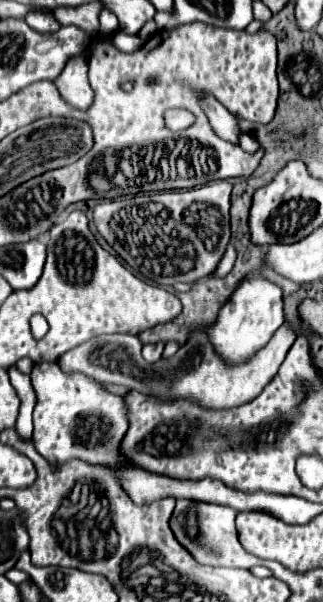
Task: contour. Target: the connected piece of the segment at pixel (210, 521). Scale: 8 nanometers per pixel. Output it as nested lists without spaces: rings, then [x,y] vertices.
[[[178,500],[176,510],[170,520],[170,528],[176,536],[176,540],[198,560],[200,564],[206,566],[224,566],[224,568],[252,568],[252,566],[266,566],[274,572],[274,576],[286,574],[288,568],[284,568],[276,560],[262,560],[258,556],[252,556],[242,548],[238,542],[238,532],[234,524],[236,512],[234,508],[228,506],[218,506],[218,504],[206,504],[206,502],[192,502],[192,500]]]

